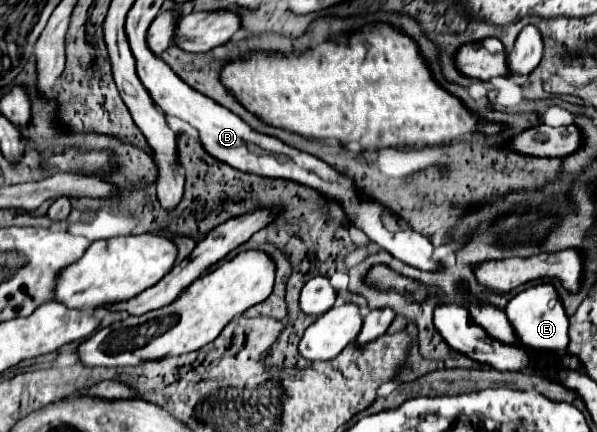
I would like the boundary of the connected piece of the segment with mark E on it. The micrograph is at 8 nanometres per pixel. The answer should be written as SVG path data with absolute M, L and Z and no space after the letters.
M538 284L530 286L524 292L516 294L508 302L508 320L514 326L514 332L522 340L524 346L534 350L548 350L548 352L562 352L566 350L568 342L568 314L554 290L552 284Z

